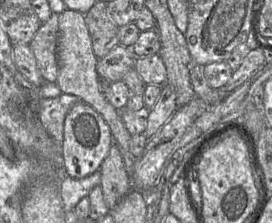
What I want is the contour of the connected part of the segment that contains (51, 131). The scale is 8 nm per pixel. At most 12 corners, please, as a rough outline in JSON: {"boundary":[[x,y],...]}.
{"boundary":[[63,92],[39,100],[39,119],[57,144],[64,120],[81,99]]}

